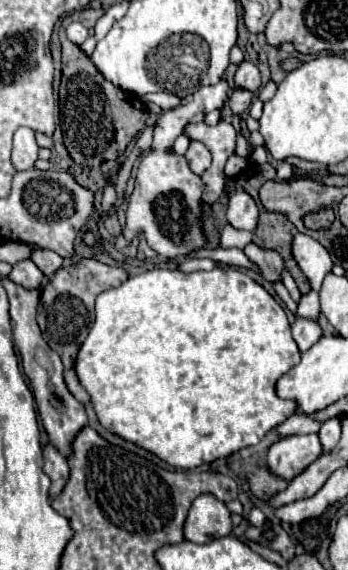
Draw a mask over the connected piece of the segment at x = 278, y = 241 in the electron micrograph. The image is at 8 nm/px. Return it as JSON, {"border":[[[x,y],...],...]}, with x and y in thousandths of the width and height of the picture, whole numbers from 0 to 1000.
{"border":[[[741,358],[741,365],[747,365],[747,389],[741,389],[741,400],[730,407],[730,425],[753,435],[776,435],[776,439],[805,442],[816,449],[822,474],[851,491],[862,512],[868,516],[891,512],[885,488],[856,470],[856,463],[839,447],[839,421],[856,411],[851,396],[839,389],[828,389],[822,379],[793,375],[793,372],[770,372],[753,358]]]}

